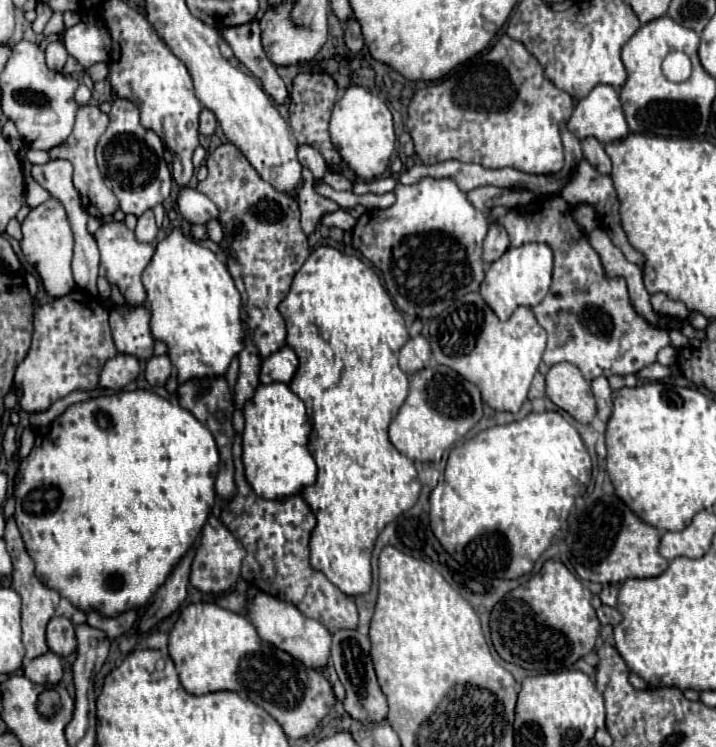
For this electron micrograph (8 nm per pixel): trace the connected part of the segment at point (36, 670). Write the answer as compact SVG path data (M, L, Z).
M48 651L46 655L28 661L28 665L24 665L24 677L32 679L32 683L40 683L42 687L54 687L62 679L60 657Z

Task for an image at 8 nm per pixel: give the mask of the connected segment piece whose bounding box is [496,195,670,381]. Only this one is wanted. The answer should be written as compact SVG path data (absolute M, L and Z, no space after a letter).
M554 195L554 197L548 197L540 209L532 209L532 207L512 209L502 219L496 219L496 223L506 227L512 247L518 247L526 241L544 241L554 251L554 277L552 277L550 291L532 309L538 323L548 333L548 347L544 351L546 365L556 365L562 361L574 363L586 381L592 381L596 377L610 377L610 375L632 375L632 373L640 371L642 367L652 365L656 361L658 351L664 349L666 345L670 345L668 331L648 325L646 319L642 319L634 311L634 307L628 299L626 281L622 277L606 279L598 253L590 247L590 243L586 241L586 235L574 223L574 219L570 215L570 207L564 199Z

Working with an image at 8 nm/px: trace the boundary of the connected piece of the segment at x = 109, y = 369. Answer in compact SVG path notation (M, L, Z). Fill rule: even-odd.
M118 353L114 359L108 359L108 363L104 363L104 369L100 373L100 387L112 391L126 387L140 373L140 365L136 357ZM114 359L130 359L130 361L114 361Z

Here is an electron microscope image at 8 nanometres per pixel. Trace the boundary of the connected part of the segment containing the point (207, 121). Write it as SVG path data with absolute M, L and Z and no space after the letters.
M202 109L202 113L200 113L200 133L202 135L212 135L214 129L216 129L214 113L208 111L208 109Z

